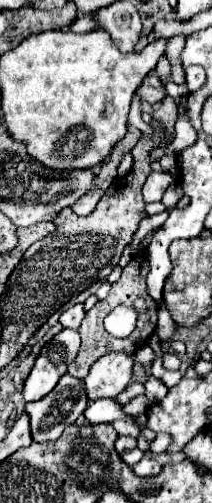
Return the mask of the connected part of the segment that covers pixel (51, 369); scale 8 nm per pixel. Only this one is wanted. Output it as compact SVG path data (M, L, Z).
M63 329L55 335L35 361L33 371L29 373L23 397L25 401L39 401L53 391L57 381L67 373L67 365L77 357L79 351L79 333L73 329Z

